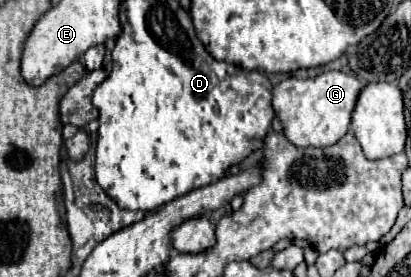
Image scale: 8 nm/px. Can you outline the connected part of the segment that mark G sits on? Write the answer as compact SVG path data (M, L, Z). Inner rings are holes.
M326 71L308 79L284 79L272 91L272 105L284 123L284 137L296 147L330 147L338 143L350 129L360 87L364 87L360 79L342 71Z

